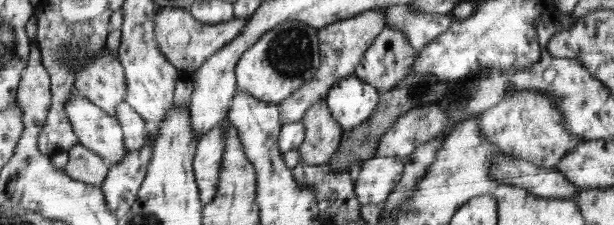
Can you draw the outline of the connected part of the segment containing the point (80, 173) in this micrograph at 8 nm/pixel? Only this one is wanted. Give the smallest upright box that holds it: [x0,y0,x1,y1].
[65,143,109,187]

